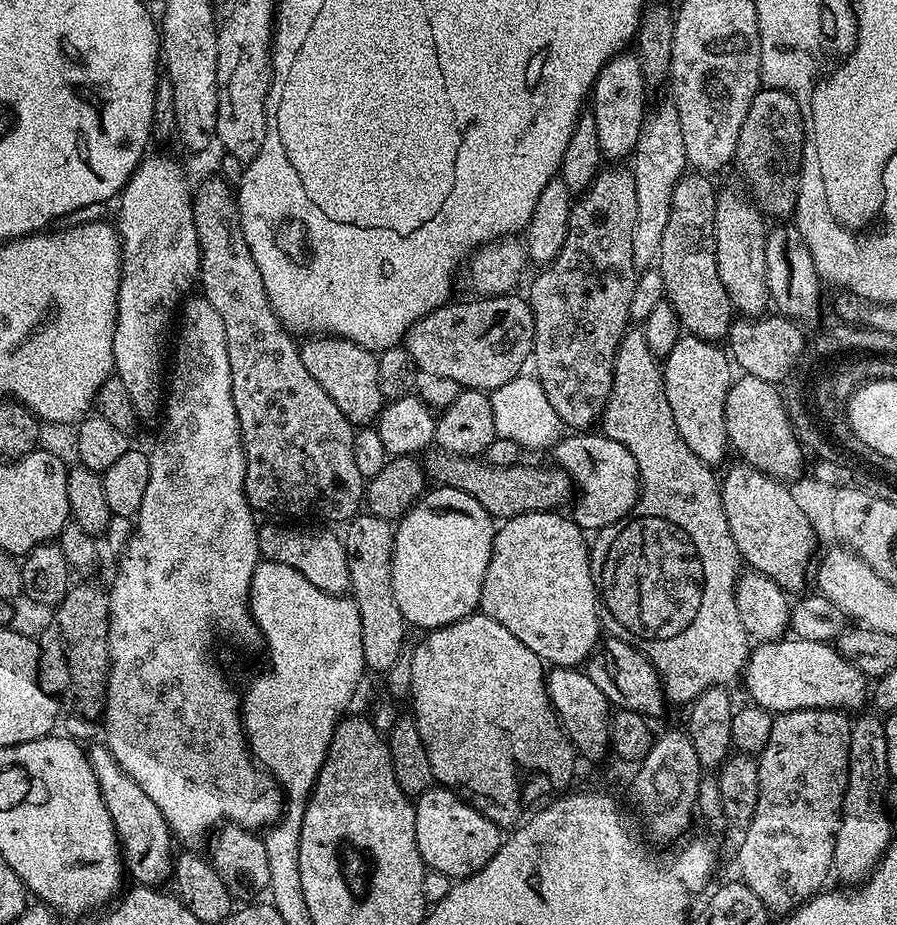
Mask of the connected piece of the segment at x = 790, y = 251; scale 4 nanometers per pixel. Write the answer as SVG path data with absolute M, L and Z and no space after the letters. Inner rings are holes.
M780 222L776 229L767 233L766 242L766 282L768 295L775 311L789 320L805 322L812 320L820 312L820 287L822 281L814 266L810 246L802 238L795 223Z

